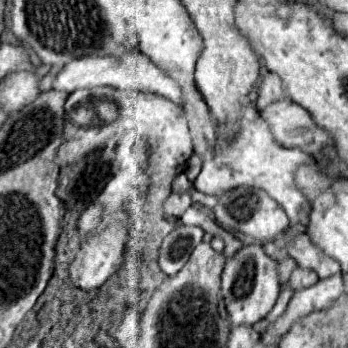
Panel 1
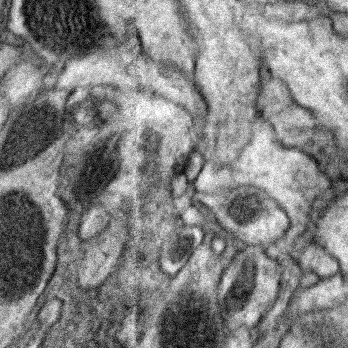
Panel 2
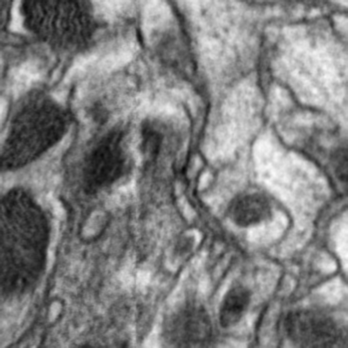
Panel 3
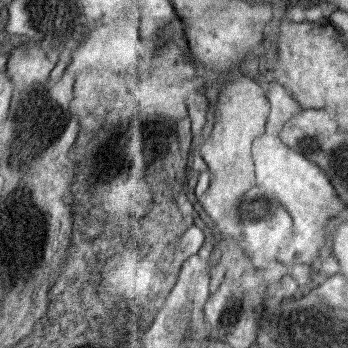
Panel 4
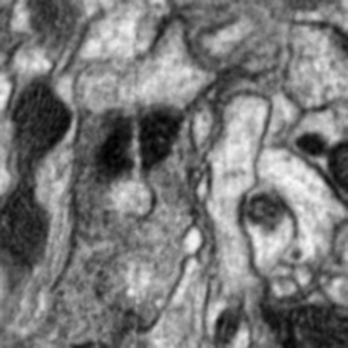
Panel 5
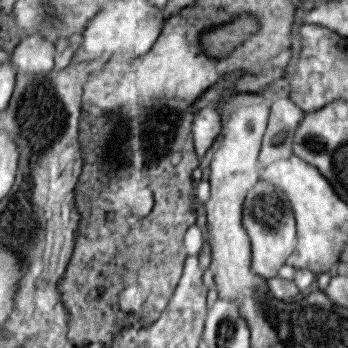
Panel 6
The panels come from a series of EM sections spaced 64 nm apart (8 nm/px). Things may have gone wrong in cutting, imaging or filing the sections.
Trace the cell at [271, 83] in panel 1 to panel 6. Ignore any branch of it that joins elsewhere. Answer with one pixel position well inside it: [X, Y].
[277, 142]

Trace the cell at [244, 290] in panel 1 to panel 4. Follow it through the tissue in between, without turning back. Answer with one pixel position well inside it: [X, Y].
[232, 312]

